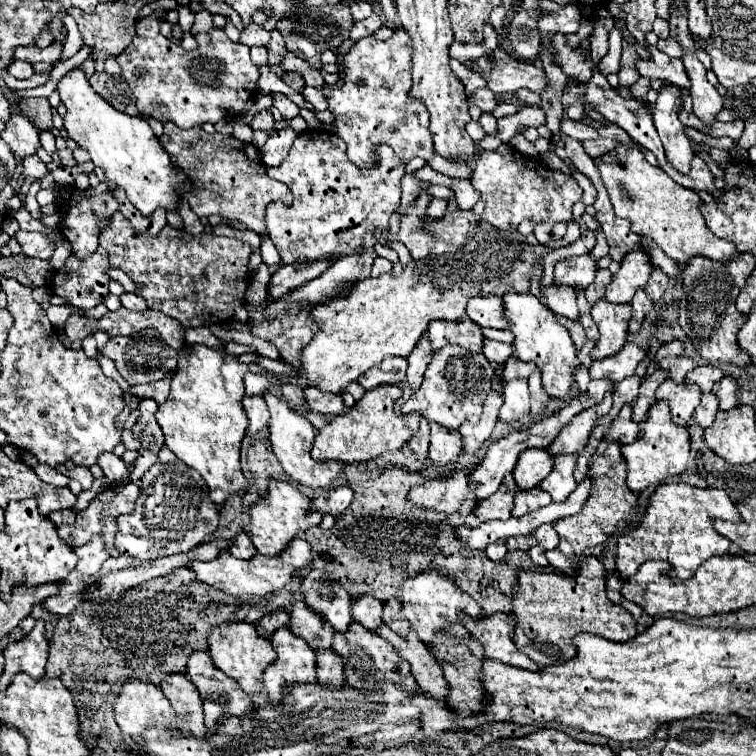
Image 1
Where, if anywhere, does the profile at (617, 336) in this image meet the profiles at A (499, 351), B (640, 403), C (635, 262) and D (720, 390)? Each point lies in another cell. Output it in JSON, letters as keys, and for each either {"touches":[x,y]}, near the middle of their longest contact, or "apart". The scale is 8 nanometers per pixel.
{"A":"apart","B":"apart","C":{"touches":[616,303]},"D":"apart"}

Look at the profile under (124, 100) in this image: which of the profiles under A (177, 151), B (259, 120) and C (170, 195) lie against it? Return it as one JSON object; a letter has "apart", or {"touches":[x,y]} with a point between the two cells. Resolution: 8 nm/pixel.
{"A":"apart","B":"apart","C":{"touches":[108,102]}}

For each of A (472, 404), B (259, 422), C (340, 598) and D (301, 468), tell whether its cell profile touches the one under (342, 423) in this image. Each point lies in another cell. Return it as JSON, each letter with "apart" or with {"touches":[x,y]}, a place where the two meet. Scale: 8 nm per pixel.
{"A":{"touches":[414,412]},"B":"apart","C":"apart","D":{"touches":[319,460]}}

